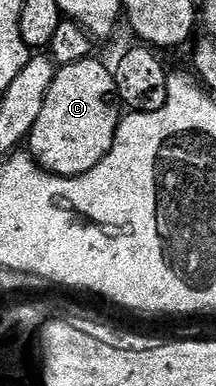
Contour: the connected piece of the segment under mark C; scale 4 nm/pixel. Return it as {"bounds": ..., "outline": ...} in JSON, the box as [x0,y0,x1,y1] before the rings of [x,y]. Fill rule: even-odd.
{"bounds":[28,59,112,177],"outline":[[[78,59],[63,64],[59,68],[62,70],[50,77],[44,90],[28,142],[33,160],[47,173],[60,177],[77,174],[85,170],[99,152],[98,140],[106,125],[106,96],[111,96],[112,86],[106,76],[105,64],[101,60],[90,60]]]}

